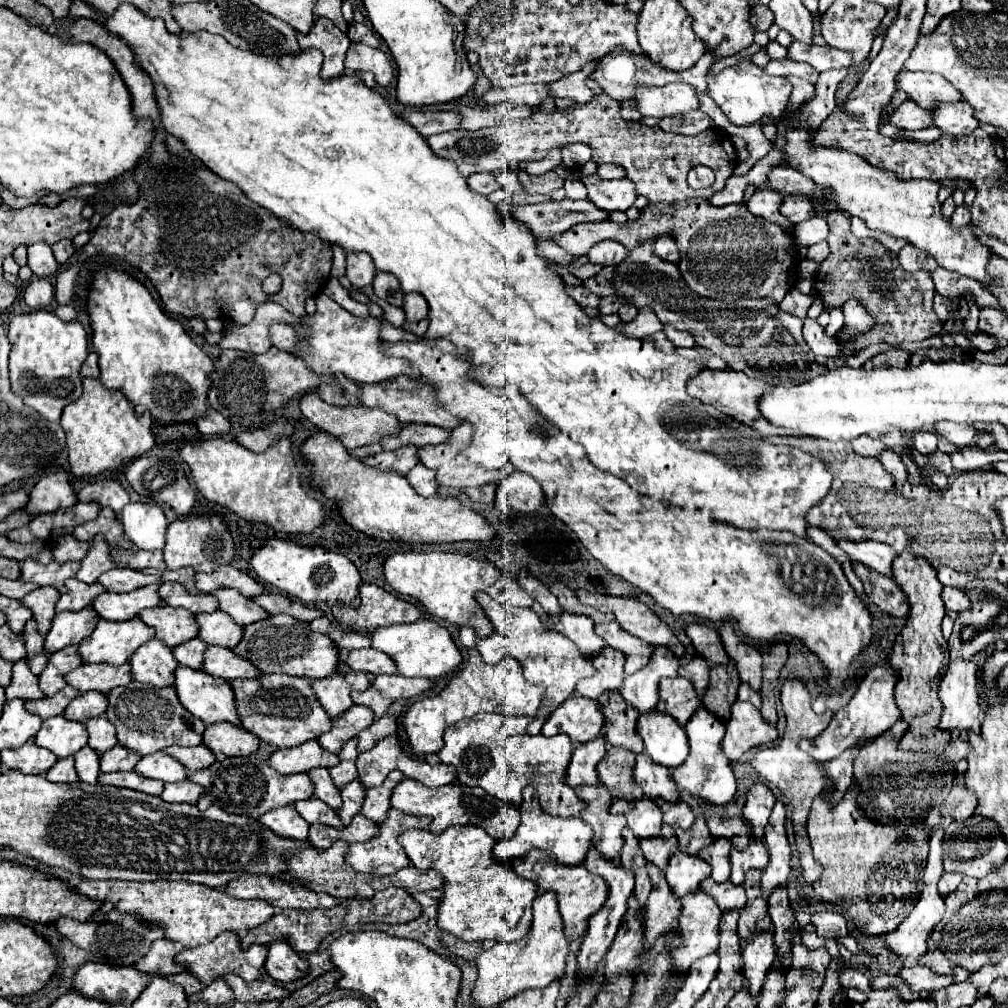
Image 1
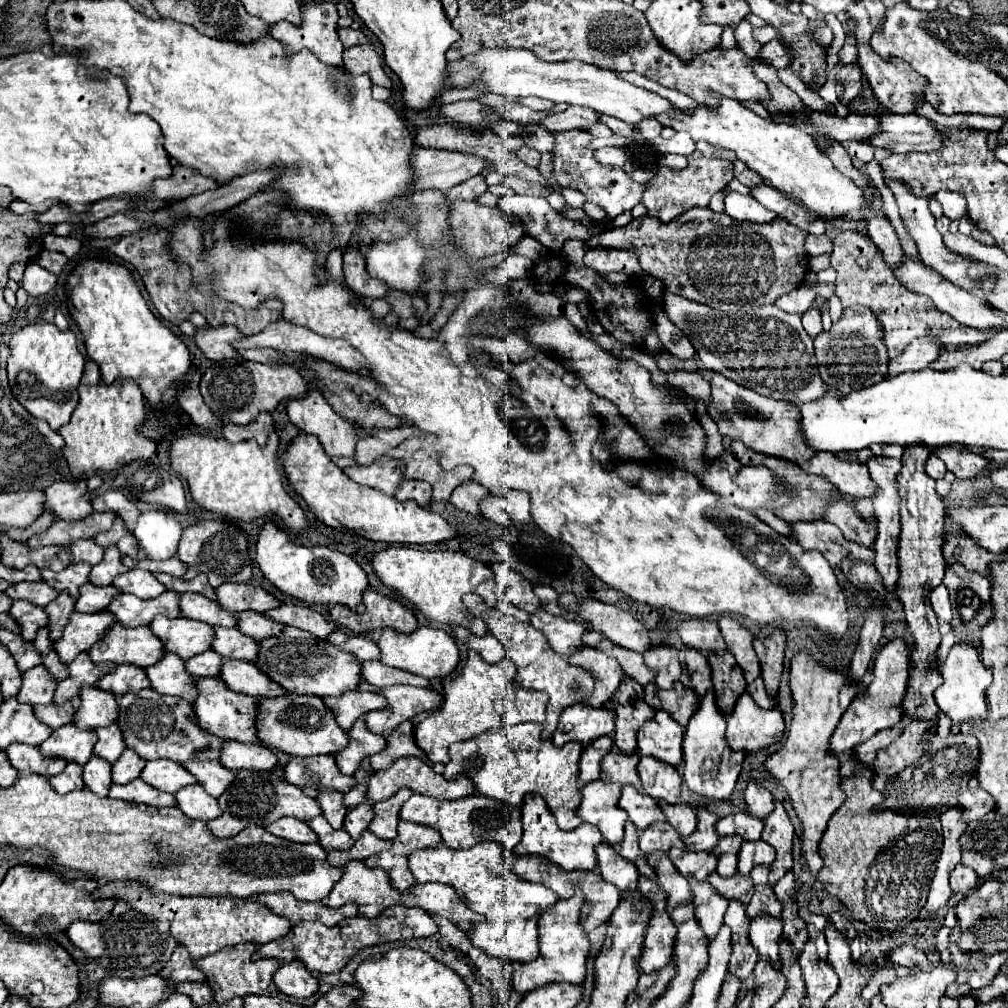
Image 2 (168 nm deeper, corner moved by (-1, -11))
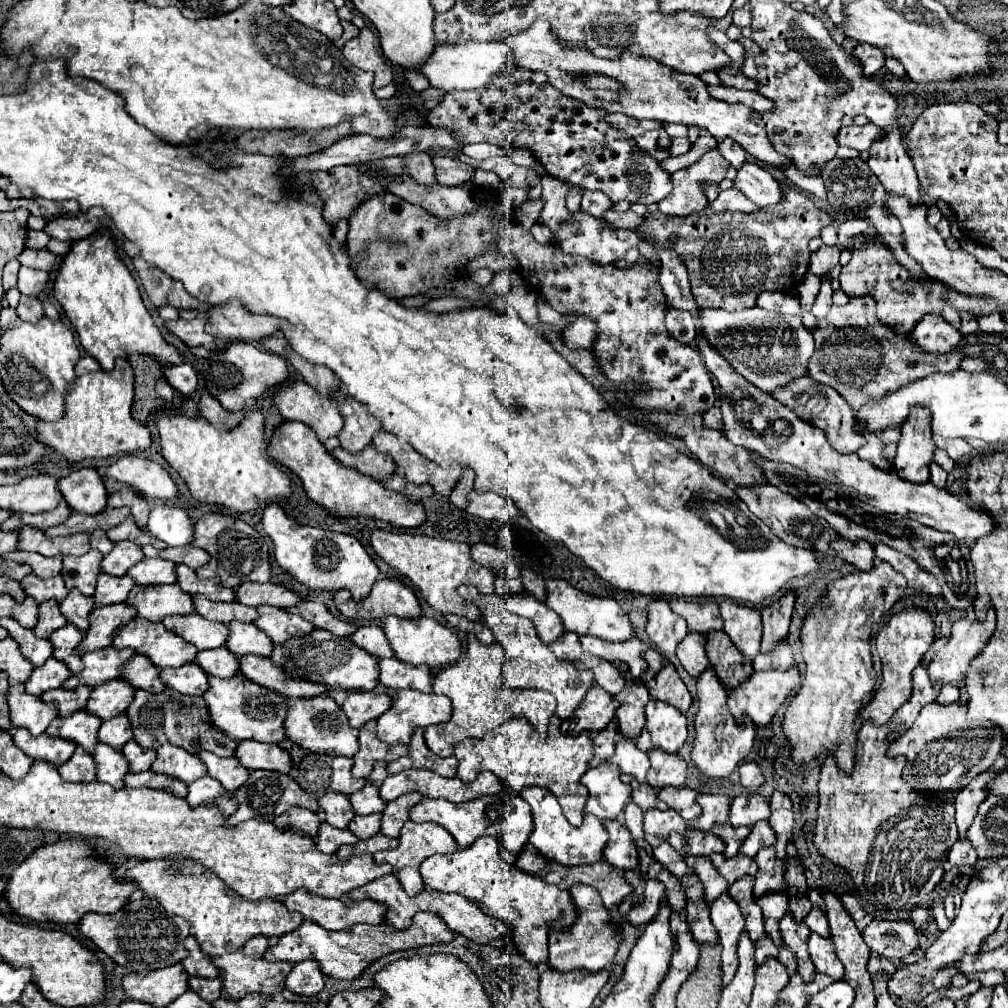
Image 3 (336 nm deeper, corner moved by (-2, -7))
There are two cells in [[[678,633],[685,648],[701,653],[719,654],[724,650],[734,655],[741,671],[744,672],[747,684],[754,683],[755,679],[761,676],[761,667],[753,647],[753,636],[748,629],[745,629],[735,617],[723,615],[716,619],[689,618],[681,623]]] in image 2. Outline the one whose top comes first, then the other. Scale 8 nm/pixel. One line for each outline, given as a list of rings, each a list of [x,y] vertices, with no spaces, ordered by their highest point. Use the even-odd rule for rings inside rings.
[[[729,615],[718,617],[717,625],[724,638],[726,650],[734,655],[744,672],[746,683],[754,683],[761,676],[761,667],[753,647],[751,632]]]
[[[689,618],[681,623],[678,633],[685,648],[701,653],[719,654],[726,650],[716,619]]]

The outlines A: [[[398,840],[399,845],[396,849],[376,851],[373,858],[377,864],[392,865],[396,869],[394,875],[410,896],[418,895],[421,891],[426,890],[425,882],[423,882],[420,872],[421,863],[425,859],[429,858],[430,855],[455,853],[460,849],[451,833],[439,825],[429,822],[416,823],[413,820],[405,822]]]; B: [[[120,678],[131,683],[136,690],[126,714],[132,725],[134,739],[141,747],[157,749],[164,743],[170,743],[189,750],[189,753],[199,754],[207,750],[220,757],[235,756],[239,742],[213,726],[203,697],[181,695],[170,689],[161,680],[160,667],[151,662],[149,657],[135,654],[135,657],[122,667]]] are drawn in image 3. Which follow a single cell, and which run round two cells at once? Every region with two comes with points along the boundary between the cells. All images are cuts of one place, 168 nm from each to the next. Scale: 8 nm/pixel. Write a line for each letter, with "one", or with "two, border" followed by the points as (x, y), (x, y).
A: one
B: two, border (168, 686), (158, 692), (141, 688), (136, 690)

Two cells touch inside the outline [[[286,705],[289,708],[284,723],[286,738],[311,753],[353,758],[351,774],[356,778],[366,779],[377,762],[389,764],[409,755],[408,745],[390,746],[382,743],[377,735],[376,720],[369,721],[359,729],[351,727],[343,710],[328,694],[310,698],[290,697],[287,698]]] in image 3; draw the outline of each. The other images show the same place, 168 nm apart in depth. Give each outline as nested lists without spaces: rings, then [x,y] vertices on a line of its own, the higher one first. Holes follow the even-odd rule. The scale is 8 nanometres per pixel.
[[[328,694],[310,698],[290,697],[286,705],[289,708],[284,723],[286,738],[293,743],[311,753],[351,758],[357,754],[359,729],[351,727],[343,710]]]
[[[376,720],[369,721],[359,728],[358,735],[359,750],[353,756],[354,765],[351,774],[356,778],[369,776],[377,762],[389,764],[396,759],[409,755],[408,745],[387,745],[382,743],[377,735]]]

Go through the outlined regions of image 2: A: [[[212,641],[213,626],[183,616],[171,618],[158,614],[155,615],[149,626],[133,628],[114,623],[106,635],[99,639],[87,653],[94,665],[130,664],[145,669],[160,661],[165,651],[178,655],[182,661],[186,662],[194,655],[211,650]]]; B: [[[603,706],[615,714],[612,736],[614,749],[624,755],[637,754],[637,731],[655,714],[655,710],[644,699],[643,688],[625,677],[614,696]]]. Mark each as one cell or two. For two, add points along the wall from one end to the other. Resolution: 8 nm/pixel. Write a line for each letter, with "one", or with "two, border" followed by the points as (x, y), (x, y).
A: two, border (149, 626), (151, 632), (163, 644), (165, 650)
B: one

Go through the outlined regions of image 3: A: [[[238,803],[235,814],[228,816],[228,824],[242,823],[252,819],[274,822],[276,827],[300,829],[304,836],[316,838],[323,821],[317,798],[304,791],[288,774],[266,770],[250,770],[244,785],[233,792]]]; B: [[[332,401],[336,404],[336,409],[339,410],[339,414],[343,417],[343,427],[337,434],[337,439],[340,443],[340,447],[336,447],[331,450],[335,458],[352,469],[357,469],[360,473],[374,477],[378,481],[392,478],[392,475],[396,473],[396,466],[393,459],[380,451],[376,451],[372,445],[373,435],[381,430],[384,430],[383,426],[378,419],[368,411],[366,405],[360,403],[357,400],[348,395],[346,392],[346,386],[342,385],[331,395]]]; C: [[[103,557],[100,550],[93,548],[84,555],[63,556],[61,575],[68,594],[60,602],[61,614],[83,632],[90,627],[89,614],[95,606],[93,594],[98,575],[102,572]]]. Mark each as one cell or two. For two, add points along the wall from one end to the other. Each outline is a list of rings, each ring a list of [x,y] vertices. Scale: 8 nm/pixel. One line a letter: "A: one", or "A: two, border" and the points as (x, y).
A: two, border (320, 814), (302, 806), (291, 806), (279, 814), (274, 821)
B: two, border (371, 444), (367, 444), (357, 452), (350, 452), (342, 446), (340, 447)
C: two, border (68, 590), (73, 587), (83, 594), (92, 596)

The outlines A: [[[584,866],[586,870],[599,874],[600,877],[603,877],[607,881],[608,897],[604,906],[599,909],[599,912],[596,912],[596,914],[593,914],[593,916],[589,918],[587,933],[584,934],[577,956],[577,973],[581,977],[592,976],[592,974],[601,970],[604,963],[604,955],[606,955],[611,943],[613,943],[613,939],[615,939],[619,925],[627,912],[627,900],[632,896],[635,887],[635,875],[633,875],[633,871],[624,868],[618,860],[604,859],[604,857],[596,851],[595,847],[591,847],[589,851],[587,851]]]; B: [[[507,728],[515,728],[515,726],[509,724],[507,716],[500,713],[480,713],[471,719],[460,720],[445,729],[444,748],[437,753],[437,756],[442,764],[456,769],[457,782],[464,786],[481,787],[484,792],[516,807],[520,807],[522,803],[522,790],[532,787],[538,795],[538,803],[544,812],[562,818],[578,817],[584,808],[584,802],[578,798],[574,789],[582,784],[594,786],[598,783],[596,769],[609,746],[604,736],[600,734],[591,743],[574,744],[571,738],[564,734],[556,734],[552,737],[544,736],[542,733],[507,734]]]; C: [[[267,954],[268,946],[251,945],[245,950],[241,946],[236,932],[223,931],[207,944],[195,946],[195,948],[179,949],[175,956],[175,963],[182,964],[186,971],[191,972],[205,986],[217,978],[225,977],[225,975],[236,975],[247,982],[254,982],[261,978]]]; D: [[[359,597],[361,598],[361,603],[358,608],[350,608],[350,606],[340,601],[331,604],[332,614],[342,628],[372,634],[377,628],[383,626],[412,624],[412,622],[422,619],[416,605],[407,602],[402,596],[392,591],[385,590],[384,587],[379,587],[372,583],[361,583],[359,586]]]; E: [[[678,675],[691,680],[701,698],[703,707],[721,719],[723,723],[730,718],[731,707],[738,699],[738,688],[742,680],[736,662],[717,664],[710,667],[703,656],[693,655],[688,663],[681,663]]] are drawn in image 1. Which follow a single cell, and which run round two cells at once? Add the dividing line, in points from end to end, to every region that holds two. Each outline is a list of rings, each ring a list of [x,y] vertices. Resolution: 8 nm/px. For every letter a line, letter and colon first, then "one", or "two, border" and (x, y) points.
A: one
B: two, border (576, 744), (571, 752), (563, 777), (573, 789)
C: one
D: one
E: two, border (710, 667), (709, 682), (701, 697)

